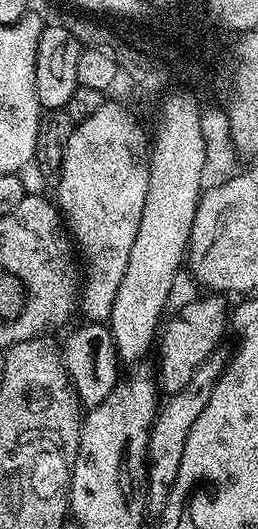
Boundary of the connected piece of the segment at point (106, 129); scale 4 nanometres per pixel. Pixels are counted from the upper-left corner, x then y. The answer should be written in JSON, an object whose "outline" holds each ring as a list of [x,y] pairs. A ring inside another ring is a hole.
{"outline":[[[108,100],[91,118],[75,127],[58,174],[60,186],[56,200],[84,267],[80,310],[85,314],[84,318],[93,323],[109,319],[136,240],[150,185],[150,138],[135,114],[124,105],[118,100]]]}

